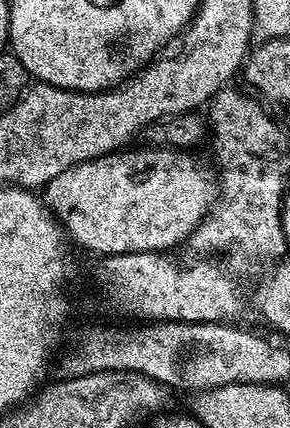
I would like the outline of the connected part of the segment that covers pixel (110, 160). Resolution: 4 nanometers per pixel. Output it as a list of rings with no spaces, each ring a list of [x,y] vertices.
[[[142,147],[143,149],[128,148],[126,151],[116,151],[106,153],[104,157],[98,157],[92,161],[85,163],[77,163],[73,167],[69,167],[69,171],[61,171],[61,175],[57,175],[57,179],[53,179],[45,186],[45,204],[51,210],[51,214],[55,220],[63,226],[64,234],[72,242],[75,241],[79,245],[84,245],[91,253],[99,253],[103,257],[112,257],[118,253],[162,253],[171,251],[174,245],[179,245],[188,240],[191,232],[195,230],[200,223],[205,220],[207,214],[211,212],[217,200],[217,177],[214,172],[210,173],[201,162],[195,158],[196,154],[191,151],[182,149],[169,149],[166,147]]]

